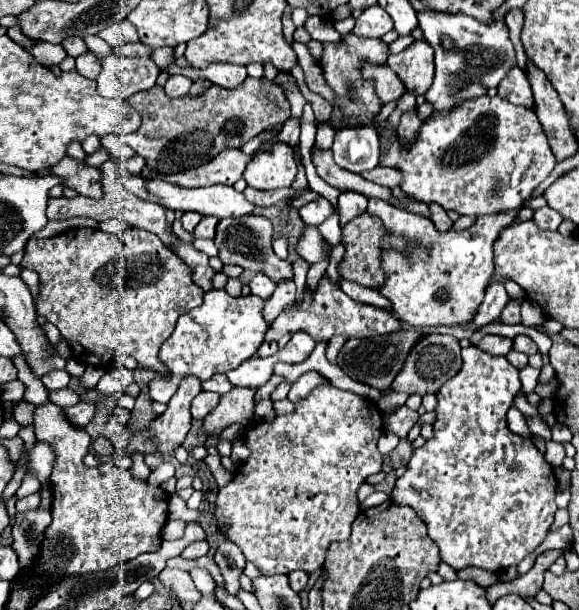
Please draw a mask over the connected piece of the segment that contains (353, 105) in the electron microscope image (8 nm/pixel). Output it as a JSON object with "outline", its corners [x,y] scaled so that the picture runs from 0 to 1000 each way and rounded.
{"outline":[[[611,54],[594,57],[591,70],[560,70],[560,93],[553,97],[553,110],[560,116],[560,126],[566,133],[566,139],[580,149],[584,156],[584,179],[577,179],[573,185],[573,208],[587,211],[587,195],[594,192],[618,192],[625,205],[636,205],[646,198],[646,189],[656,185],[656,162],[646,152],[646,139],[639,133],[629,133],[622,123],[622,103],[636,100],[636,103],[649,103],[649,107],[663,107],[670,93],[670,77],[653,67],[653,64],[622,64]]]}

